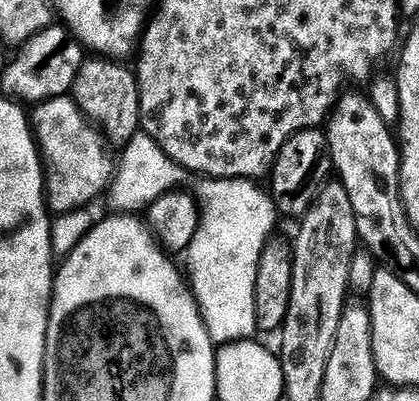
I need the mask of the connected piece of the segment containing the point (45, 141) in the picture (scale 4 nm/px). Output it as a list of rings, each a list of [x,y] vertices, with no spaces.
[[[69,95],[57,96],[37,105],[32,112],[32,127],[46,170],[49,207],[61,214],[93,205],[93,200],[109,189],[116,171],[116,160],[106,149],[108,144],[103,133]]]

